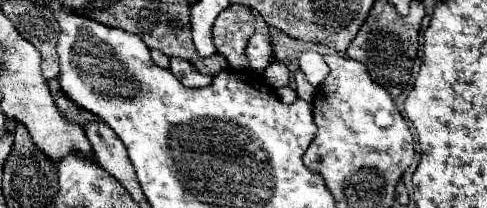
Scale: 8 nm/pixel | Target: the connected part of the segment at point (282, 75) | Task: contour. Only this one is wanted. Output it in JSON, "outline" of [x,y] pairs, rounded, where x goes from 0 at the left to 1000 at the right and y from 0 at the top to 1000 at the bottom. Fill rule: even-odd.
{"outline":[[[563,293],[542,341],[544,394],[559,418],[559,428],[571,428],[571,418],[591,418],[595,409],[595,346],[587,313]]]}

